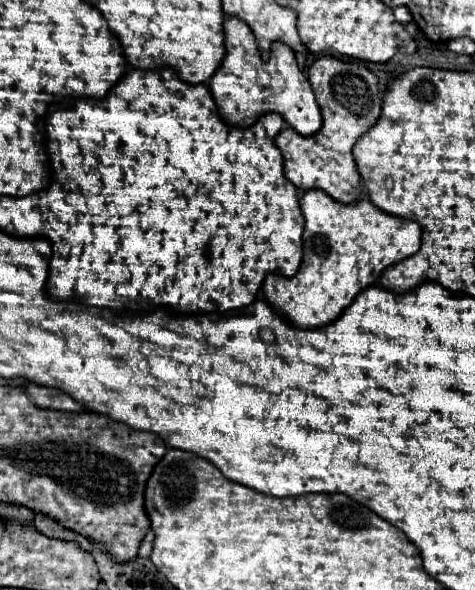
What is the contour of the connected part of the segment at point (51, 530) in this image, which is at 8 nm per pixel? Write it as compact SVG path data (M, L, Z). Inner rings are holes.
M35 514L34 522L36 524L36 528L44 535L65 541L76 541L80 544L80 546L87 552L91 552L91 546L89 541L80 535L79 533L75 533L75 531L71 531L70 529L65 529L53 519L43 515L43 514Z

